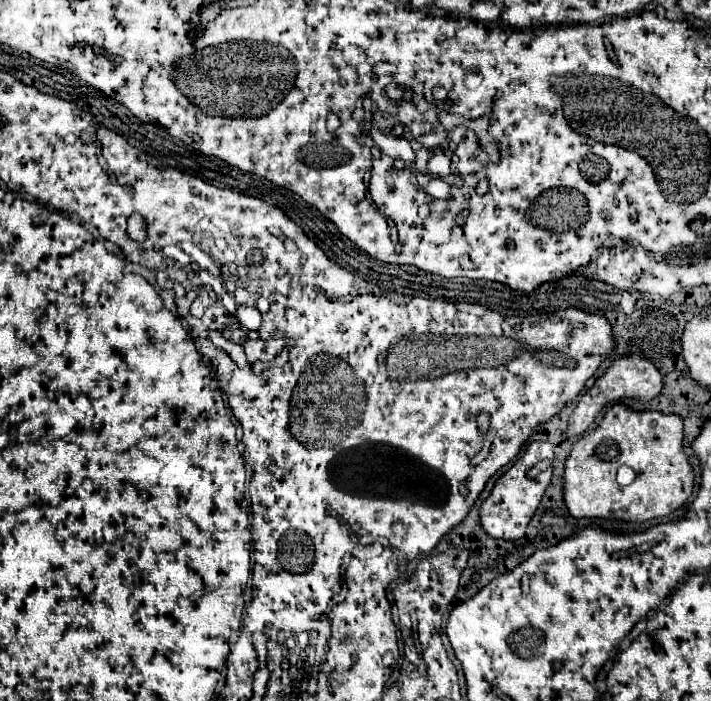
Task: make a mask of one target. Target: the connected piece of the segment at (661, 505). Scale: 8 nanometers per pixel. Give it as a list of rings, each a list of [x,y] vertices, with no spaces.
[[[614,403],[602,423],[584,435],[566,459],[564,501],[576,519],[660,519],[684,505],[692,491],[694,467],[684,453],[684,421],[676,413],[636,411]]]

